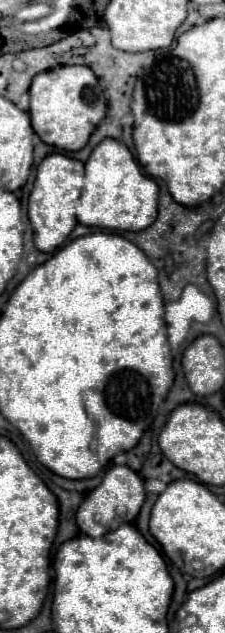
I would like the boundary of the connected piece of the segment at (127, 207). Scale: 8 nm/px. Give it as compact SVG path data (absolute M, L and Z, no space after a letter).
M118 139L100 141L90 159L84 163L84 179L80 183L80 197L74 203L76 226L81 224L117 232L138 232L152 225L156 219L158 185L150 181L136 163L130 149Z

